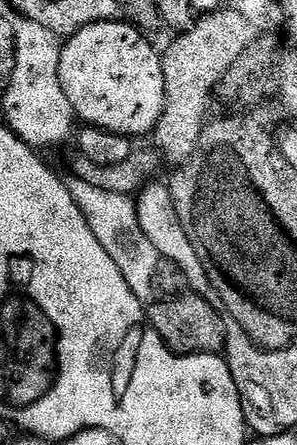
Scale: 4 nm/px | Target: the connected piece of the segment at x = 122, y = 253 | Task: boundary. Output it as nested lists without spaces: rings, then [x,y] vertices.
[[[82,182],[74,185],[74,203],[82,212],[83,219],[93,230],[93,238],[101,242],[105,254],[113,258],[123,281],[135,294],[145,294],[151,288],[151,275],[155,273],[155,267],[161,263],[161,257],[153,242],[145,238],[145,234],[139,225],[135,200],[131,196],[114,196],[105,190],[90,188]]]

